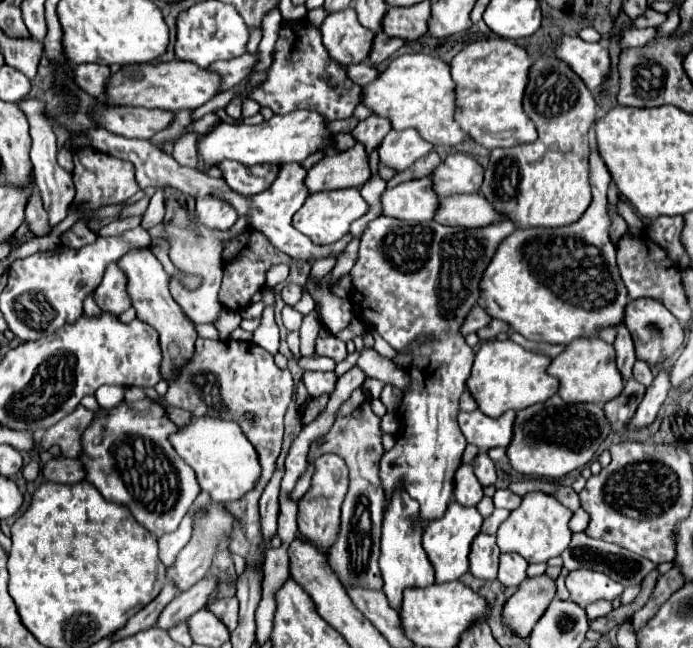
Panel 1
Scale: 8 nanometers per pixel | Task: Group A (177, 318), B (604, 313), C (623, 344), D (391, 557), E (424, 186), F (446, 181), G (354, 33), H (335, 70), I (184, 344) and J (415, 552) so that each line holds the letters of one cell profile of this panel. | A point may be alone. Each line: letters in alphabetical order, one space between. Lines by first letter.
A I
B
C
D J
E
F
G
H

